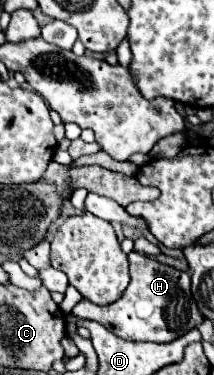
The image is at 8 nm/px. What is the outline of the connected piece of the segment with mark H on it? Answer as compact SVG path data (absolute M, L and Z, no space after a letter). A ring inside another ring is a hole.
M139 252L129 254L129 266L131 266L131 282L119 300L107 306L99 306L91 304L87 298L81 298L81 302L75 304L71 312L79 318L101 322L107 330L115 332L123 340L171 342L197 326L197 304L189 290L191 278L187 272L165 266ZM139 300L143 300L143 312Z

